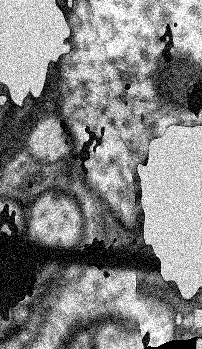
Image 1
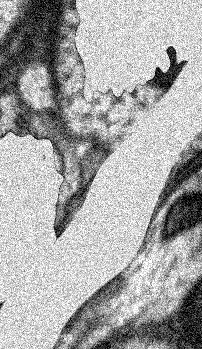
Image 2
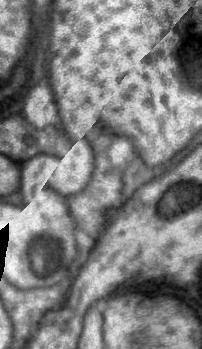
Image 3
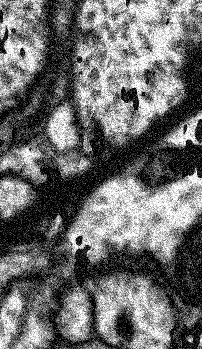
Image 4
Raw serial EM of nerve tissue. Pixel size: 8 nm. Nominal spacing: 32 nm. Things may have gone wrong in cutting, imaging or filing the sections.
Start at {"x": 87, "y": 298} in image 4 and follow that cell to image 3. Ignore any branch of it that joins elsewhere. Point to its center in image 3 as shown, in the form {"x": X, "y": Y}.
{"x": 91, "y": 344}

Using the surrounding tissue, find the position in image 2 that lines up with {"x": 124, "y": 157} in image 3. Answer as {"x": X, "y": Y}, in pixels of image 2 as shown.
{"x": 86, "y": 152}

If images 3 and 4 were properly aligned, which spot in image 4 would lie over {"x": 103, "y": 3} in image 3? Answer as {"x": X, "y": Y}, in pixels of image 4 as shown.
{"x": 114, "y": 20}

